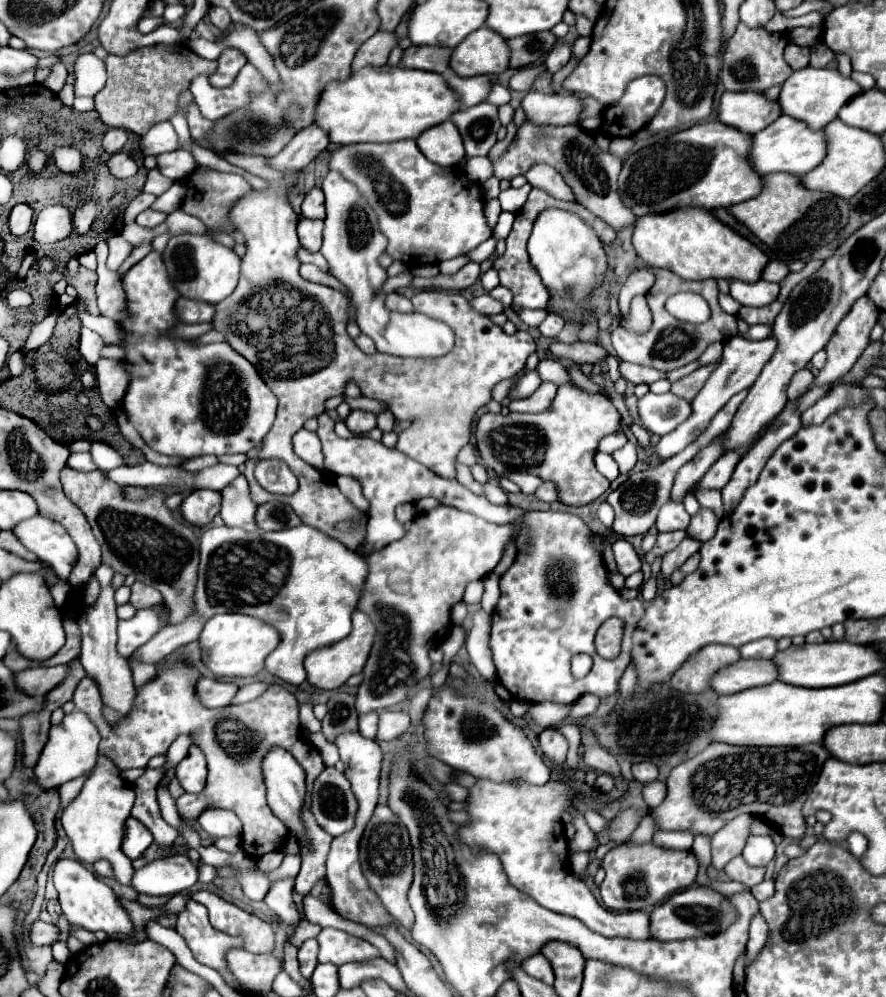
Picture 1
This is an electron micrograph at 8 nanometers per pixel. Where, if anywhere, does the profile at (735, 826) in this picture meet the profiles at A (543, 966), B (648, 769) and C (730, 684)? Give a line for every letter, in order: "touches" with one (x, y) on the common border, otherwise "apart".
A: apart
B: apart
C: apart

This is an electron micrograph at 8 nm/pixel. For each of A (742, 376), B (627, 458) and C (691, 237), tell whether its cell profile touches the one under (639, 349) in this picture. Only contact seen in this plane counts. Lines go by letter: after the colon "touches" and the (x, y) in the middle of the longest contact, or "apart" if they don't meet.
A: touches (731, 337)
B: apart
C: touches (678, 275)

